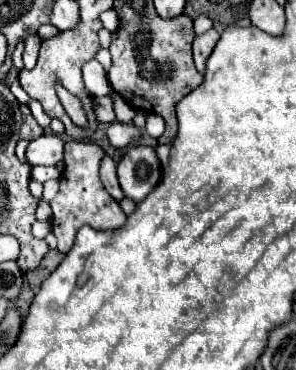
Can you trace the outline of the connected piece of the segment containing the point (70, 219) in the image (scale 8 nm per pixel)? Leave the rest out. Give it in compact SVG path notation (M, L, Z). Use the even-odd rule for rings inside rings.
M67 141L65 143L65 169L59 177L61 189L57 197L51 201L53 209L53 233L59 241L59 251L65 255L75 239L79 227L89 225L93 229L119 229L125 223L125 213L119 203L105 193L99 181L99 163L105 151L95 143L85 141Z

